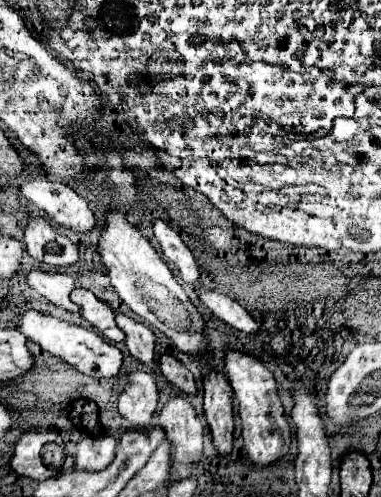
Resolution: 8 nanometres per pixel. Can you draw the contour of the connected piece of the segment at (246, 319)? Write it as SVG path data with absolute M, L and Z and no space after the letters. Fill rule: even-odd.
M200 288L200 300L204 306L208 306L212 310L214 316L218 316L224 324L244 332L244 334L250 334L250 336L258 336L260 334L260 326L258 322L234 300L230 300L228 296L220 294L220 292L214 292L214 290L206 290L206 288Z

